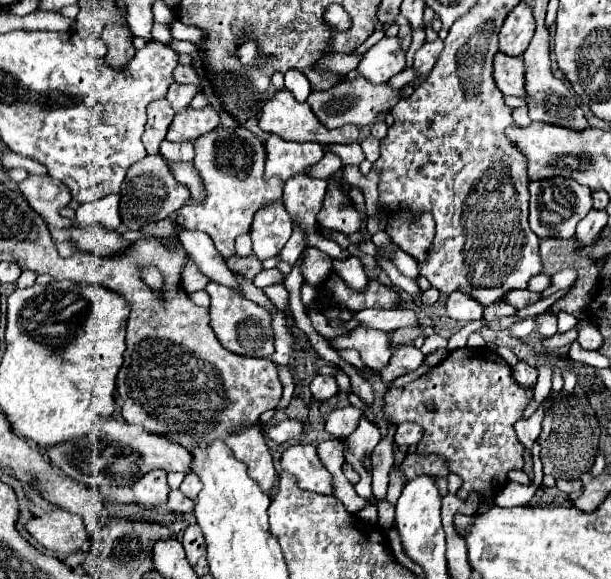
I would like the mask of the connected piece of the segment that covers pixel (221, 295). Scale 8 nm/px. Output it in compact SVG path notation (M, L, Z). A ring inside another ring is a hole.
M213 281L207 285L207 293L211 297L211 307L209 307L211 329L215 331L215 337L227 351L245 355L245 357L263 357L263 359L273 355L273 349L275 349L273 327L271 327L269 311L265 307L245 299L239 291Z

